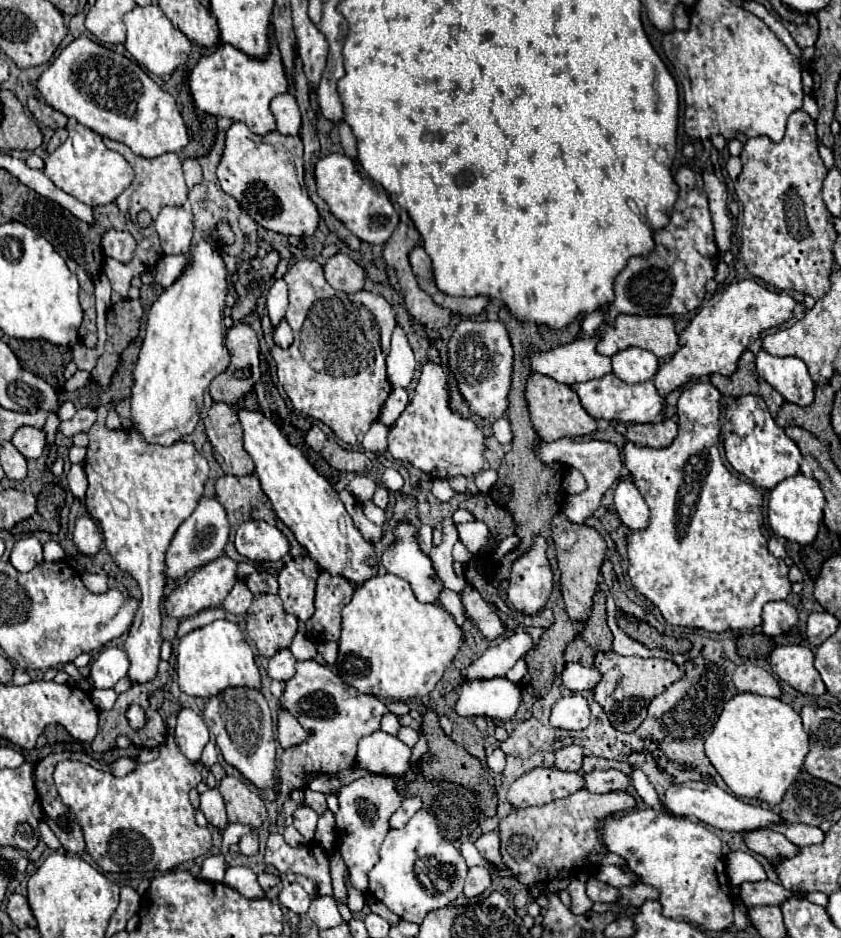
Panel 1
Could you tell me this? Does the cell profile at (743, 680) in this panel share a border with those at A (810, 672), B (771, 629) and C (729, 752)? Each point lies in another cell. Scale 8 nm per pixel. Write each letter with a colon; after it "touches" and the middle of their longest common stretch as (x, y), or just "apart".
A: touches (775, 676)
B: apart
C: touches (759, 694)

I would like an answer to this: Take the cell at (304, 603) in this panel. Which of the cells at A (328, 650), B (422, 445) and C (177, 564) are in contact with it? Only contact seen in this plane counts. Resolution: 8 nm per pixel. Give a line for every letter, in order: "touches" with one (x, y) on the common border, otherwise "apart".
A: apart
B: apart
C: apart

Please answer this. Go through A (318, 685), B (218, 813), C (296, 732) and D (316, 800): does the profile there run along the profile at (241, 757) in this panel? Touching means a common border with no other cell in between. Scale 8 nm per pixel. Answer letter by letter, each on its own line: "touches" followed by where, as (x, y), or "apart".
A: touches (279, 781)
B: apart
C: touches (275, 734)
D: apart

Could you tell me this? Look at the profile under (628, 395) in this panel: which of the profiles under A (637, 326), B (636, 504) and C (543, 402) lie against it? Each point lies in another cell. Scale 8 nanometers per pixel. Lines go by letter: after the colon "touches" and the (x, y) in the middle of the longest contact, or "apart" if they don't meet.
A: apart
B: apart
C: touches (581, 404)

